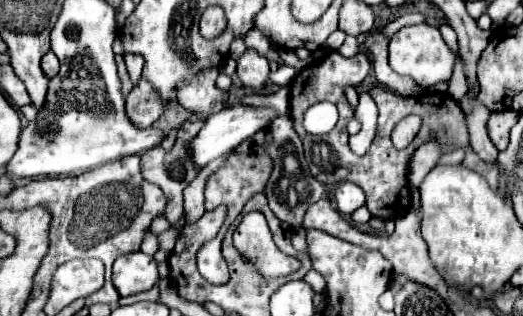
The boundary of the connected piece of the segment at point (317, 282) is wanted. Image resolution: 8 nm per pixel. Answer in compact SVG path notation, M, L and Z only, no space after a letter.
M311 269L311 271L303 277L303 281L307 281L307 283L313 287L315 293L323 293L323 291L325 291L325 279L323 279L321 273L317 273L315 269Z

